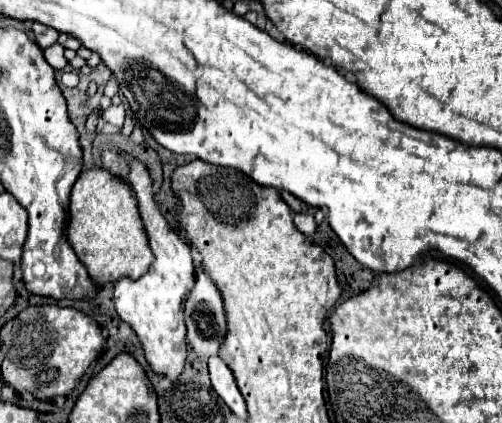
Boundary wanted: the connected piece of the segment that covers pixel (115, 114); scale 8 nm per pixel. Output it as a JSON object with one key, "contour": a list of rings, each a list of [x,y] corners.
{"contour":[[[120,104],[120,106],[106,108],[104,110],[104,120],[114,124],[114,126],[118,126],[118,128],[122,128],[122,124],[124,124],[124,106]]]}

